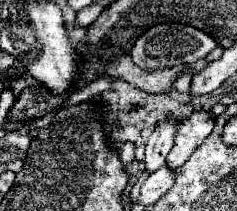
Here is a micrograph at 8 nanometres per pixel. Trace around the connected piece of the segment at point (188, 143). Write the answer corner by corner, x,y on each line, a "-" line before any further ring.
193,111
185,121
181,121
175,133
173,149
167,155
167,167
177,169
179,165
183,165
201,145
201,141
213,131
213,123
215,119
207,111

